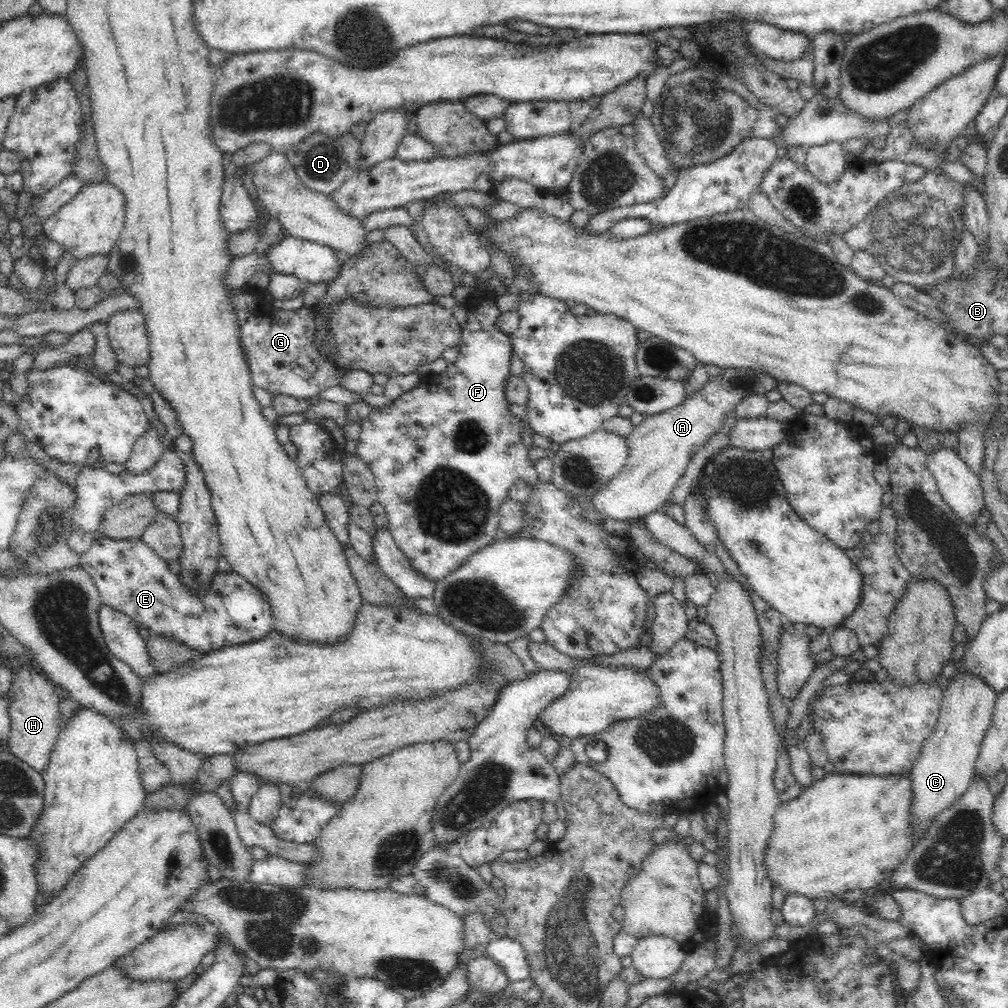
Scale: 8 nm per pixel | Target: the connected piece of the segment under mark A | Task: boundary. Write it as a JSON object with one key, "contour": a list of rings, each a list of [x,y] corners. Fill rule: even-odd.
{"contour":[[[728,367],[721,374],[710,377],[706,384],[689,394],[678,406],[651,415],[626,437],[629,458],[622,471],[593,498],[595,514],[616,521],[631,521],[645,518],[648,513],[659,510],[667,503],[668,496],[678,484],[690,465],[691,458],[700,447],[710,442],[725,423],[735,419],[735,410],[740,400],[750,394],[765,395],[783,383],[766,371],[742,367]]]}

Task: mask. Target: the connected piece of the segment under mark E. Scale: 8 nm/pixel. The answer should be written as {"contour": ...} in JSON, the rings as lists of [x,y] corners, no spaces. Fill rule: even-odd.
{"contour":[[[100,536],[80,555],[80,566],[92,576],[102,603],[130,617],[138,627],[146,627],[206,654],[224,646],[246,644],[274,631],[274,615],[266,596],[237,572],[218,572],[209,594],[198,601],[184,591],[179,575],[174,575],[142,539],[115,540]]]}

